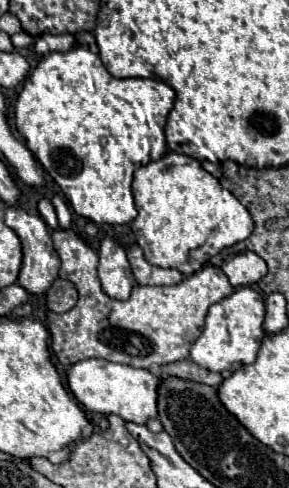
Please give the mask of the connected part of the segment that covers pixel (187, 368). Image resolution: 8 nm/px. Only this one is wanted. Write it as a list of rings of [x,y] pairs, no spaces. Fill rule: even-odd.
[[[184,359],[184,361],[176,361],[176,363],[168,363],[162,367],[164,375],[170,377],[178,377],[178,379],[186,379],[186,381],[196,381],[196,383],[204,383],[204,385],[212,385],[218,387],[222,383],[222,375],[208,371],[200,365],[196,365],[192,359]]]

